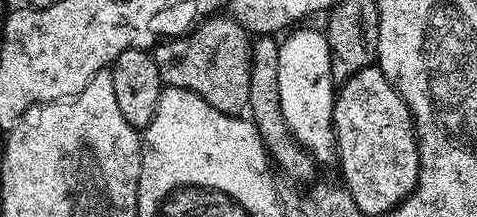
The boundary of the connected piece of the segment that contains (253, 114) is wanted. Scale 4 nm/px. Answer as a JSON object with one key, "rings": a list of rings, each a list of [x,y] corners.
{"rings":[[[261,35],[253,41],[253,61],[249,72],[251,87],[249,88],[249,108],[247,113],[252,120],[253,126],[256,127],[263,139],[272,164],[278,170],[281,168],[293,180],[290,182],[304,187],[312,185],[318,178],[319,162],[297,141],[291,131],[291,127],[287,125],[286,117],[283,116],[283,103],[279,103],[280,50],[278,38],[273,35]]]}

